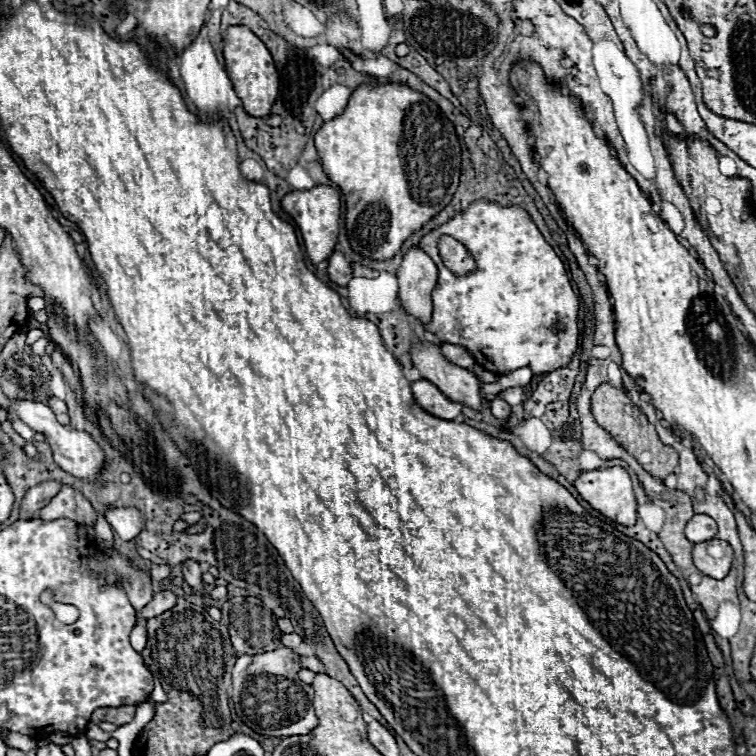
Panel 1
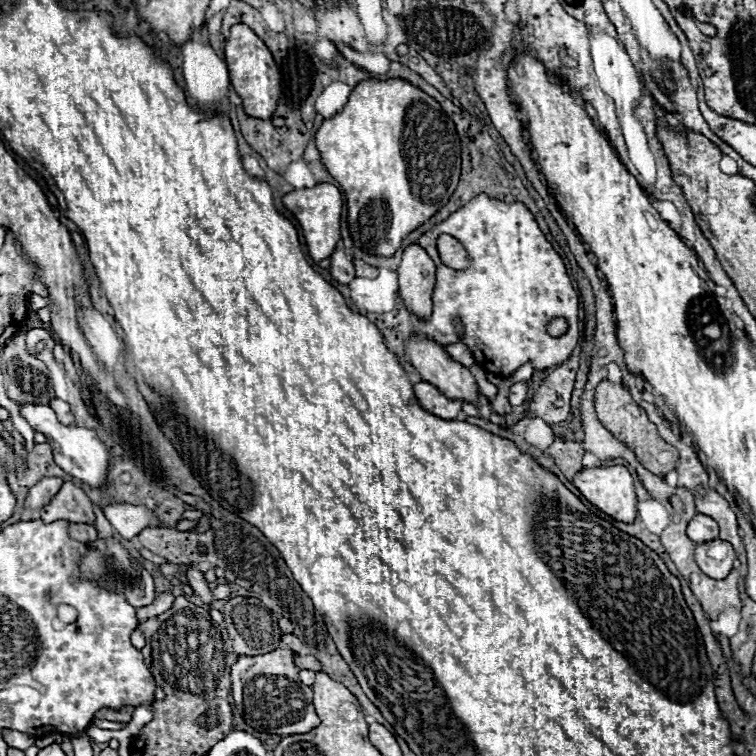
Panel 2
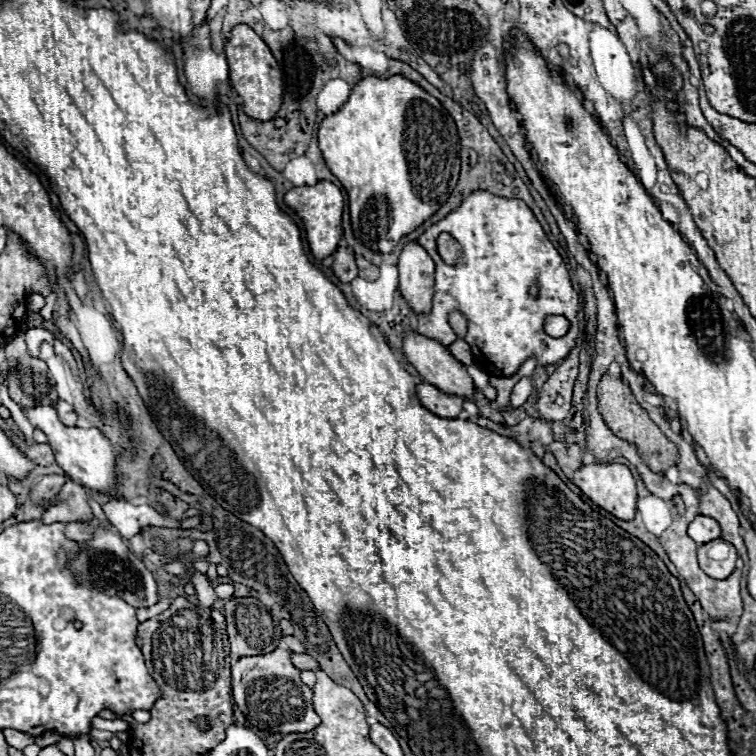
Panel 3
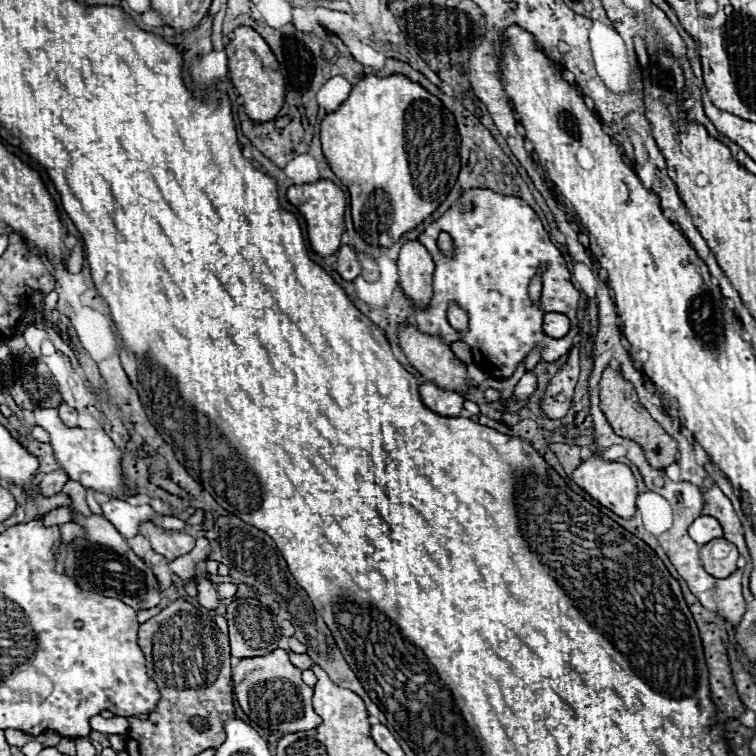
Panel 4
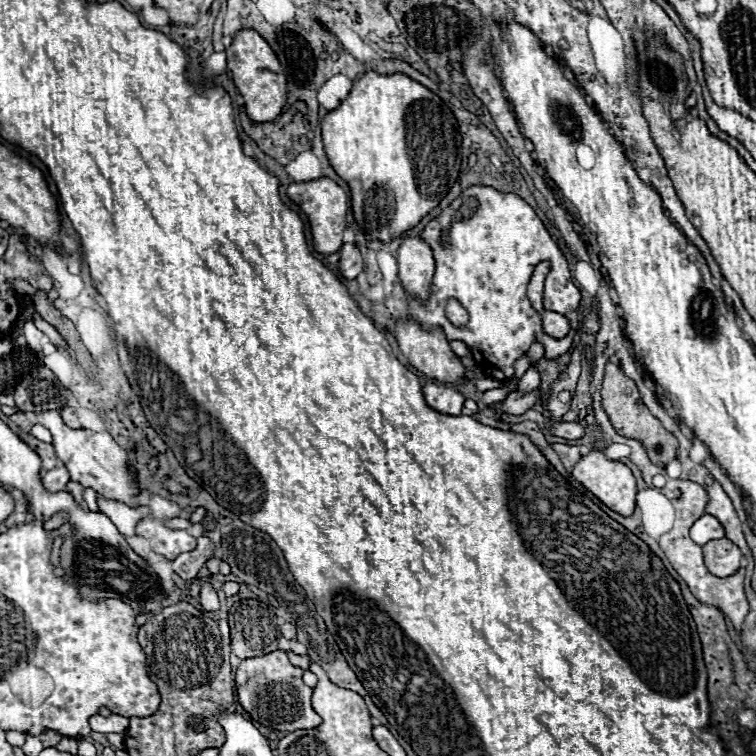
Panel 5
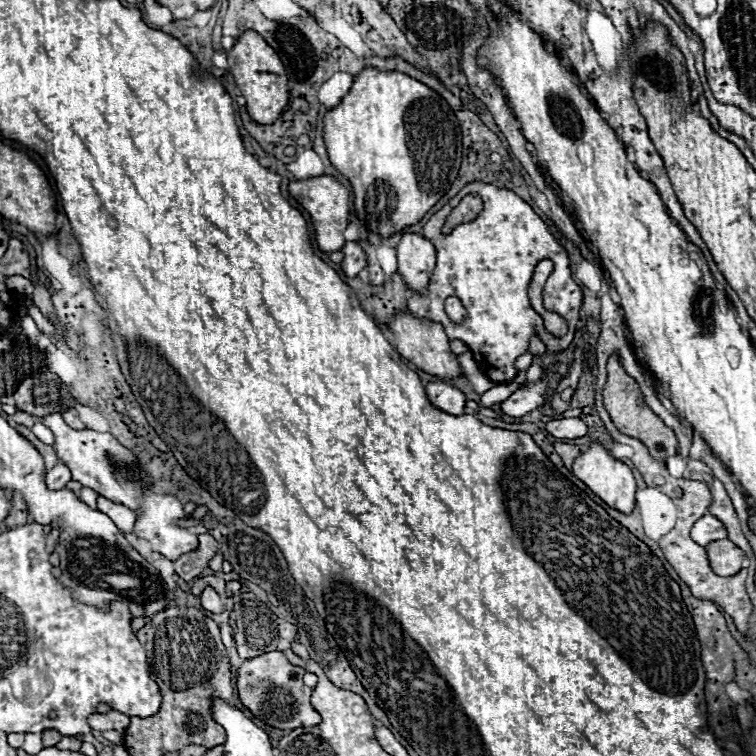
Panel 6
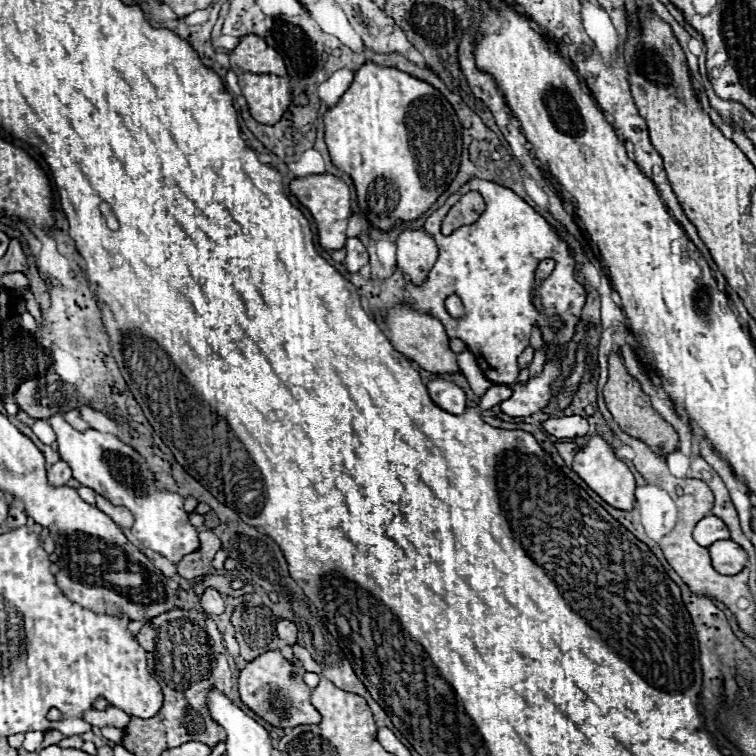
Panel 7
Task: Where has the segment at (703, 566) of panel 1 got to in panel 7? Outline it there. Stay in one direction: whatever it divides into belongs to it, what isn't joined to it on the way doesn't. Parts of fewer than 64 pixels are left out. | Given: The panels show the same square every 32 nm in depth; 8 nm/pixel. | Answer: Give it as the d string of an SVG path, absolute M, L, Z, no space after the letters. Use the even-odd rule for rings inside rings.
M718 540L708 546L712 564L718 572L722 574L738 574L740 570L746 568L748 554L742 546L738 546L732 540Z

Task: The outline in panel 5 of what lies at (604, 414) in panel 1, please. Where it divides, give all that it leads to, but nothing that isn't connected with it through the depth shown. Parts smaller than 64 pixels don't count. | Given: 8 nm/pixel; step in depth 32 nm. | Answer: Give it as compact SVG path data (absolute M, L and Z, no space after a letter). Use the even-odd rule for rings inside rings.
M610 360L606 364L606 376L604 376L604 384L602 384L602 408L606 410L606 414L610 416L610 422L614 424L614 428L618 430L618 434L622 436L630 436L638 442L644 444L644 448L648 450L650 460L654 460L656 464L668 464L678 450L678 440L674 438L672 432L668 432L658 418L652 416L652 412L642 404L640 400L640 392L634 384L634 380L630 380L622 368L618 366L616 360Z

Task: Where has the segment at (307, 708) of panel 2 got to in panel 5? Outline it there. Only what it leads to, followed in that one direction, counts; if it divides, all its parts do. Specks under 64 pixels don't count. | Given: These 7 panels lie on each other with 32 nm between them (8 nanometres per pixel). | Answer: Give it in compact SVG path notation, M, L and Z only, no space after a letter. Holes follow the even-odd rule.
M274 650L256 658L246 658L236 670L238 700L244 710L250 712L252 720L258 720L260 724L270 726L274 730L294 732L300 728L316 728L322 718L314 712L310 704L312 688L302 682L302 674L304 670L292 666L286 652L282 650Z

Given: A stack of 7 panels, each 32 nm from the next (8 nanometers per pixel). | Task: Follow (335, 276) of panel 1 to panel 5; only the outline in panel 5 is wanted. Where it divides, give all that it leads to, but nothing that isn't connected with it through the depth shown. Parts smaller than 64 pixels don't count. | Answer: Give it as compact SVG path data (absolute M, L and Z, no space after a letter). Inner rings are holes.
M344 244L340 248L340 272L344 274L344 278L352 280L356 278L362 270L364 270L364 260L362 260L362 254L360 254L360 248L356 244Z

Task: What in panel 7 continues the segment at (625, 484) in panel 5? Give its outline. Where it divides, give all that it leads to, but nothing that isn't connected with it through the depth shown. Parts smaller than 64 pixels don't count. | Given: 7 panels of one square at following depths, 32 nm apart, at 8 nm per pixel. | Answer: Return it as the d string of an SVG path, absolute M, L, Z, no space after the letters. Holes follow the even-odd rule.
M598 434L590 436L588 444L574 456L574 462L572 462L572 470L608 504L612 504L614 508L620 508L620 510L630 510L634 506L634 488L636 488L636 482L634 482L634 476L630 472L630 468L614 454L612 446Z

